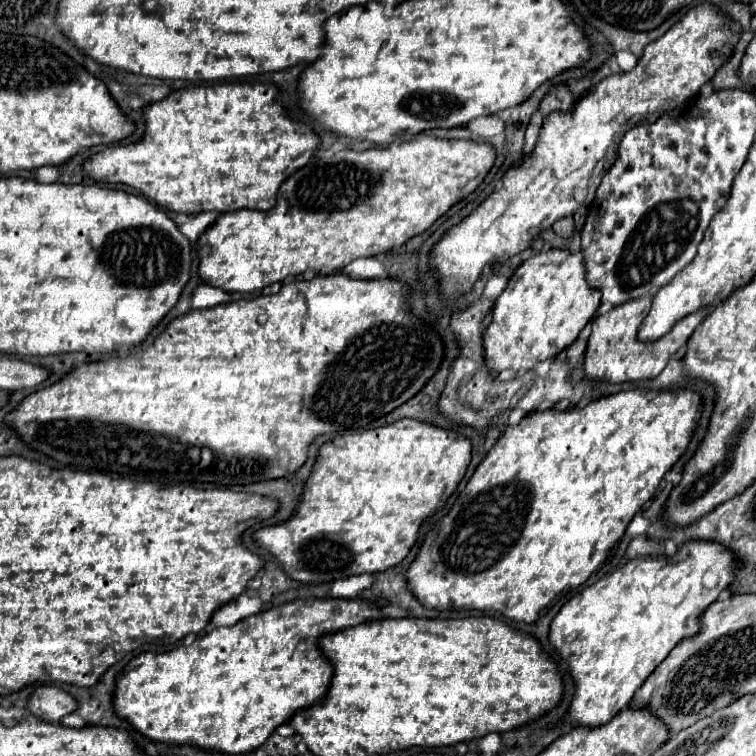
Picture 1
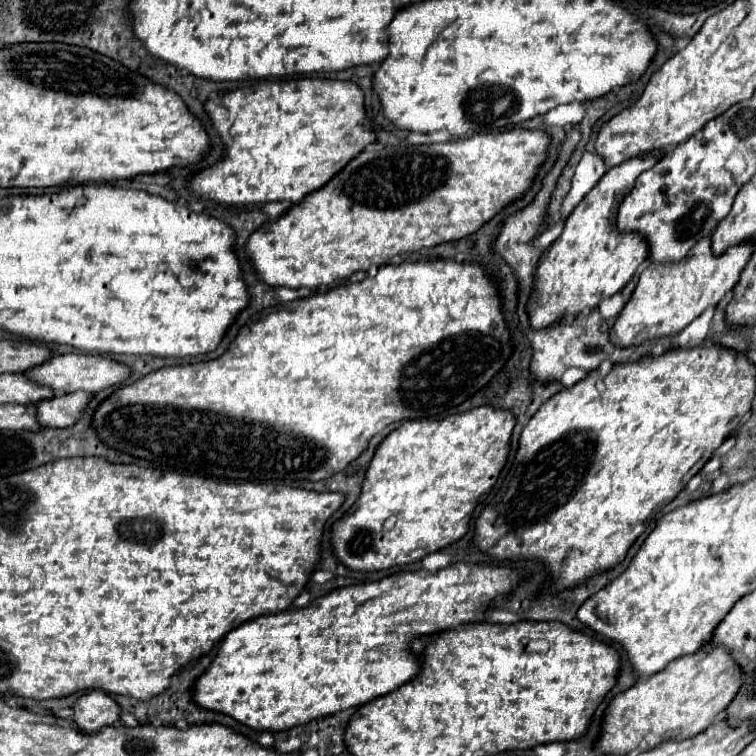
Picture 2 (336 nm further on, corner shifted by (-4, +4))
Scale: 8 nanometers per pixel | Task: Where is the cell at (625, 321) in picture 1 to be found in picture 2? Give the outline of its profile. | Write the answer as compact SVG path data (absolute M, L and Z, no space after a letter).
M710 235L704 237L704 241L698 241L692 247L692 253L680 261L680 265L650 265L642 271L640 281L626 303L626 307L620 311L614 327L610 329L610 341L620 347L640 345L642 341L674 335L682 331L690 321L694 321L704 309L716 307L726 291L730 291L744 265L748 263L752 255L752 241L746 241L744 245L734 245L728 249L728 253L722 253L722 257L716 257L712 253L712 241Z

